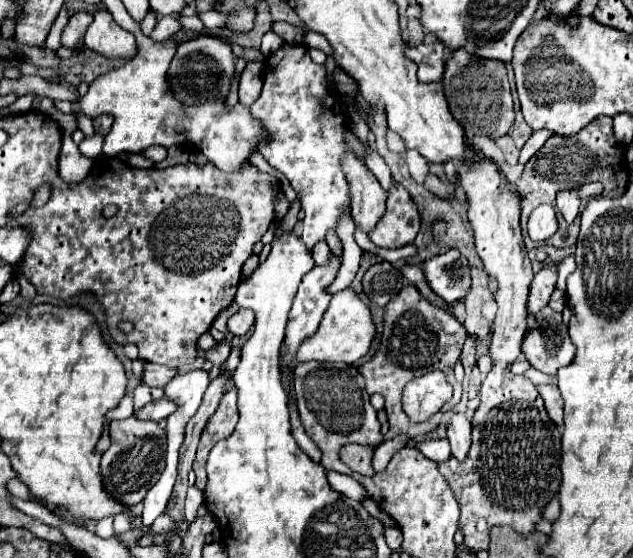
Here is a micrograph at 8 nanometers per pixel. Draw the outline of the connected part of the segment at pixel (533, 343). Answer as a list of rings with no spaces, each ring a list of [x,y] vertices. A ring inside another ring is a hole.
[[[549,306],[541,308],[529,324],[529,332],[523,336],[521,350],[525,360],[547,376],[555,376],[559,368],[571,364],[575,358],[575,346],[569,340],[561,312],[555,312]]]

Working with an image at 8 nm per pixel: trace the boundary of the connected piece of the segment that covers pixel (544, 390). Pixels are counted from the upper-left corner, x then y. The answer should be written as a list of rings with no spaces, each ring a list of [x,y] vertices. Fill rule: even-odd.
[[[539,386],[539,394],[545,400],[545,408],[547,414],[551,416],[551,420],[561,426],[563,424],[563,398],[557,386]]]

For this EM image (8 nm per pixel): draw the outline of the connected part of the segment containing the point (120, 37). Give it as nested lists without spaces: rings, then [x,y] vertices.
[[[99,10],[93,16],[95,20],[85,34],[89,50],[101,54],[103,58],[133,58],[137,54],[135,36],[115,24],[107,10]]]

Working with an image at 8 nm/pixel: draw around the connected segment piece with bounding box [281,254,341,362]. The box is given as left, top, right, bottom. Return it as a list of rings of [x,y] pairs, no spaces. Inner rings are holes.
[[[331,254],[329,262],[325,262],[323,266],[315,266],[311,272],[307,272],[303,276],[303,280],[299,284],[299,292],[297,292],[297,296],[293,300],[293,308],[291,308],[289,324],[287,324],[287,334],[285,334],[285,340],[283,340],[283,346],[281,346],[285,362],[297,362],[295,360],[295,352],[297,352],[299,344],[319,328],[319,322],[323,318],[323,312],[327,310],[329,300],[331,300],[331,294],[327,292],[327,288],[335,280],[339,268],[341,268],[341,258],[335,256],[335,254]]]

